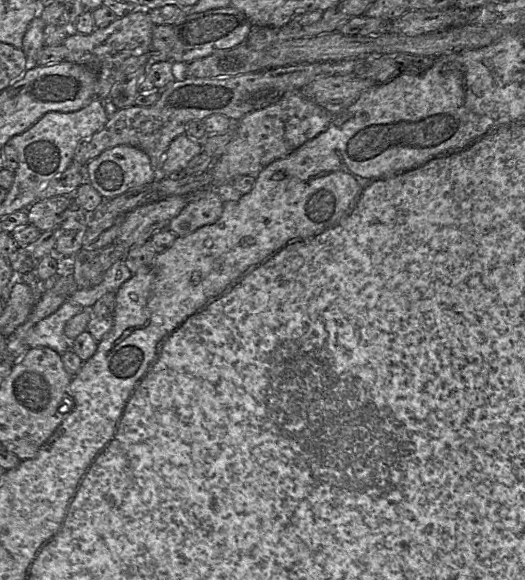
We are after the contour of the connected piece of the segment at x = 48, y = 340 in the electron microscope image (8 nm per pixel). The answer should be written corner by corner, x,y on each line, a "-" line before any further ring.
65,301
54,313
39,321
29,332
27,344
30,348
48,347
62,354
72,348
64,328
69,319
80,313
83,307
72,301

